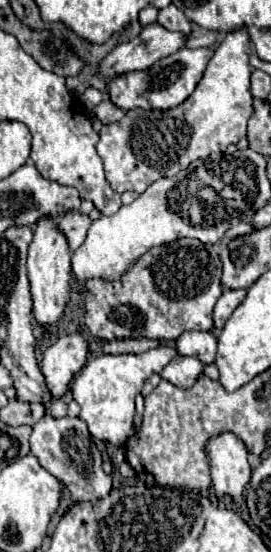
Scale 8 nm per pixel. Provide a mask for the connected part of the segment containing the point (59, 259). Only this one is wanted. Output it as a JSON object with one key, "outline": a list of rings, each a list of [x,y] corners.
{"outline":[[[43,218],[35,226],[33,242],[29,246],[29,282],[33,296],[33,318],[39,326],[57,326],[65,316],[65,308],[71,294],[71,262],[69,262],[69,246],[65,236],[57,230],[55,222]]]}

